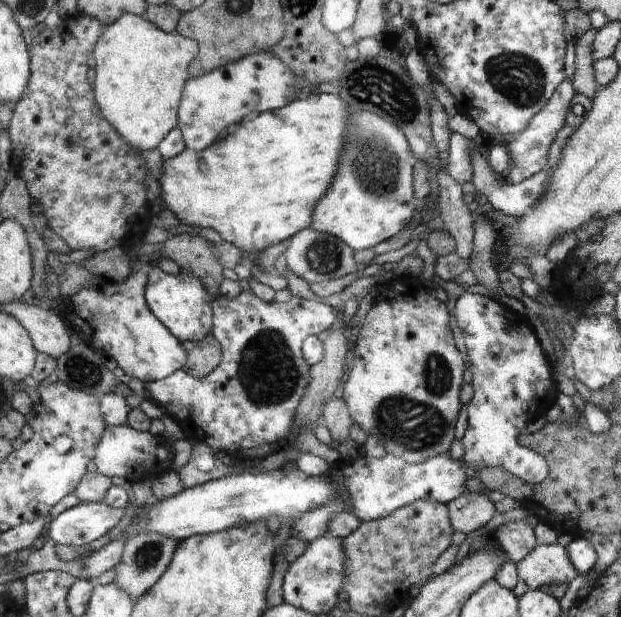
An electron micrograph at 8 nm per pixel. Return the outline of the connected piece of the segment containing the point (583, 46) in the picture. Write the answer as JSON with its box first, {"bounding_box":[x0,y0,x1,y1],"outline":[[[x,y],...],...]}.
{"bounding_box":[572,28,601,99],"outline":[[[591,28],[575,41],[576,46],[576,71],[572,77],[572,86],[576,93],[583,94],[590,99],[601,89],[595,81],[595,72],[593,71],[593,58],[591,55],[593,40],[597,31]]]}

